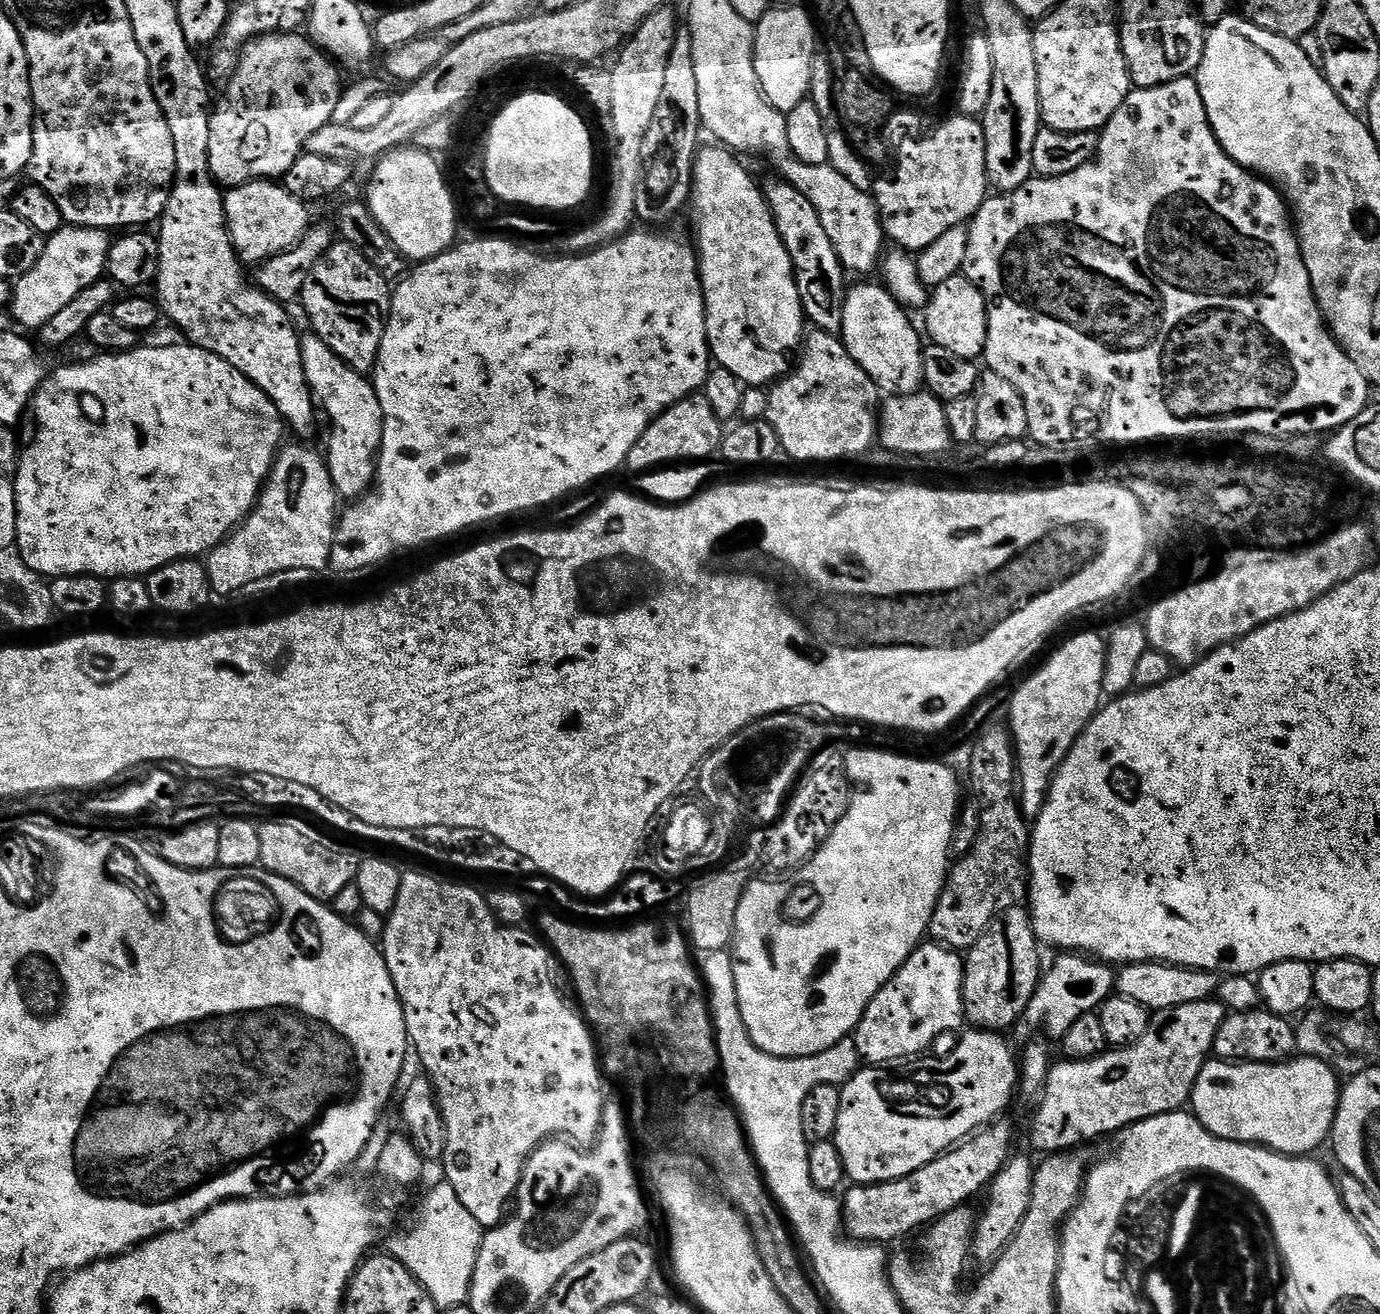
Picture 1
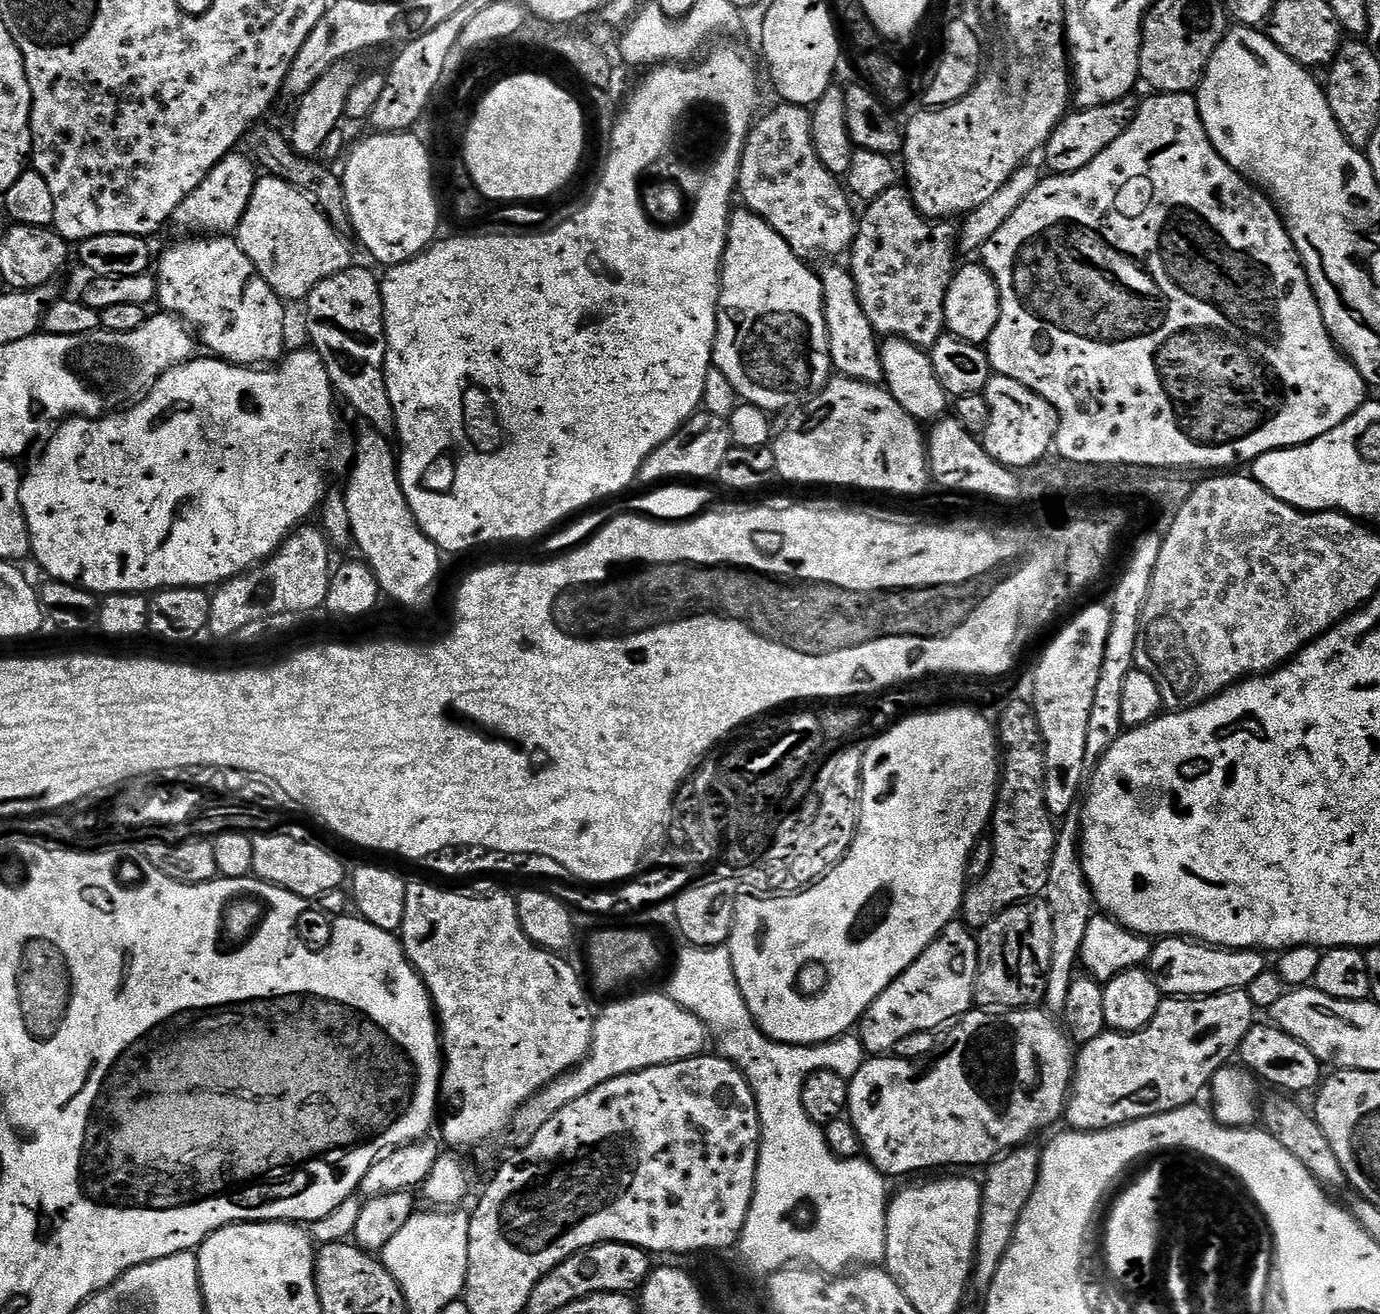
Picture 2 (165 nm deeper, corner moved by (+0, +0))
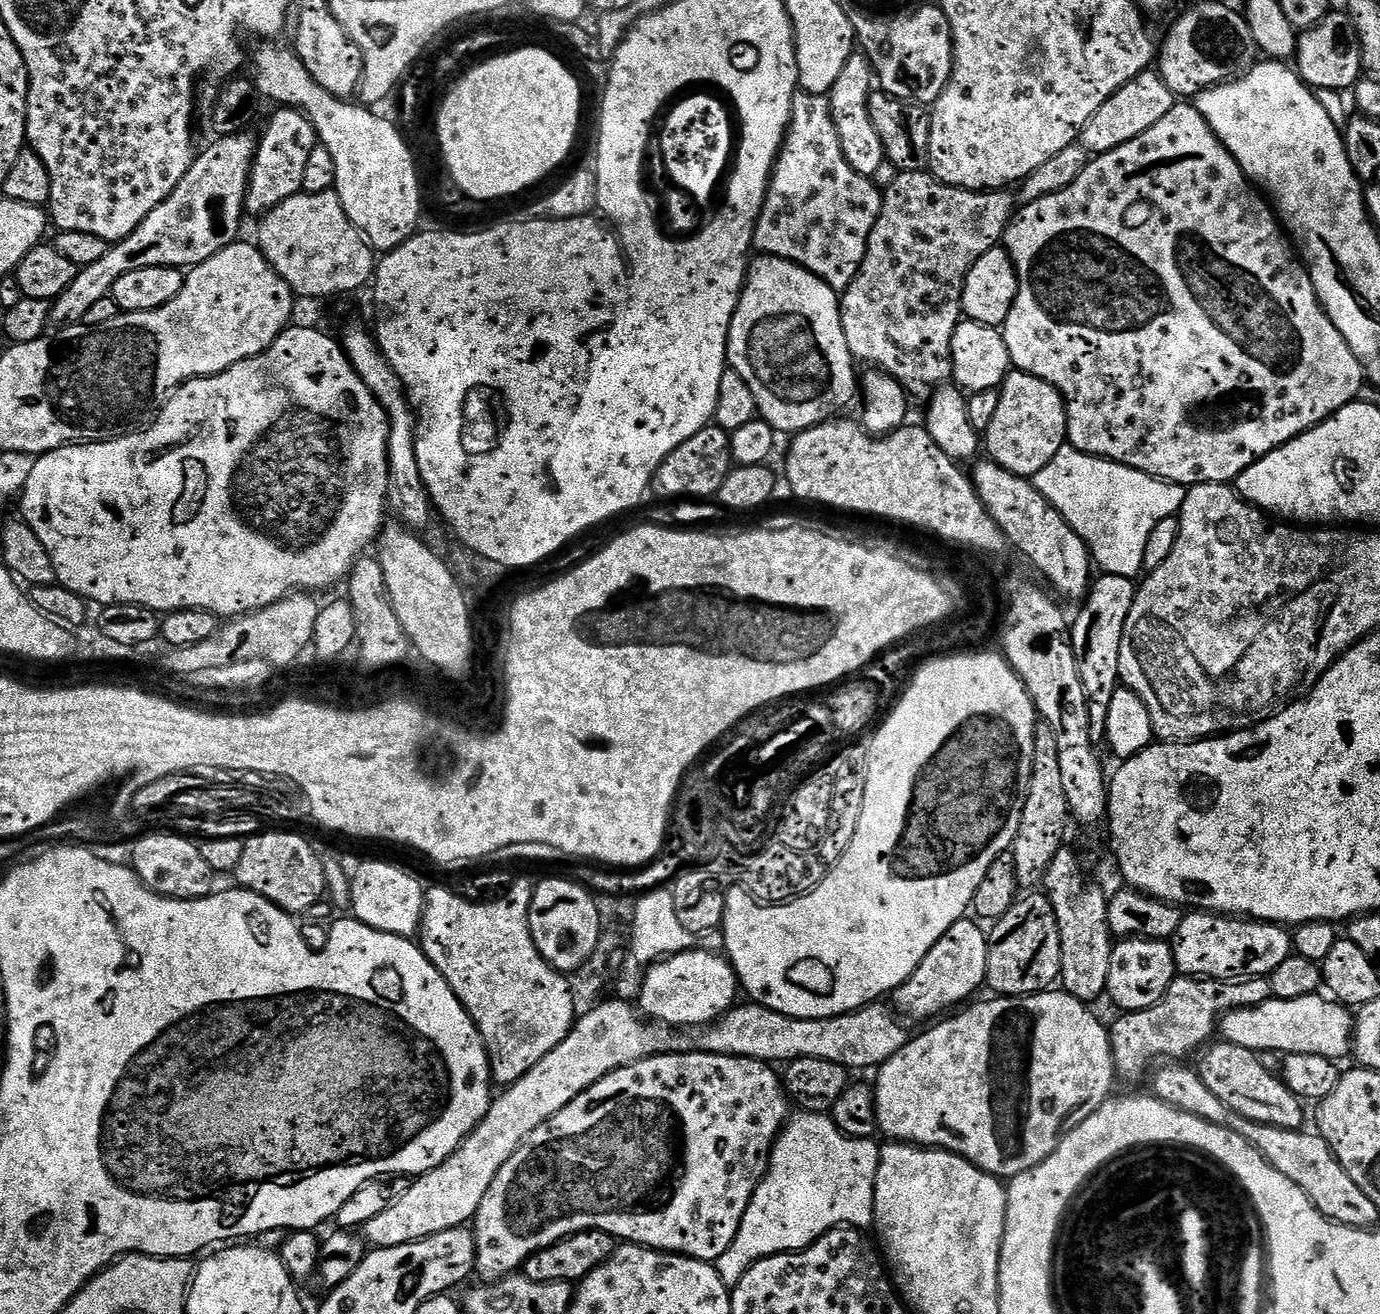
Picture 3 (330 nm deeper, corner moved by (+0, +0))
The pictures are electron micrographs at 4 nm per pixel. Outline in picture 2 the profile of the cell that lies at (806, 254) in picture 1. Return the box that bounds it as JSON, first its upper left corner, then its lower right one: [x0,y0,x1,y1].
[819,262,884,384]

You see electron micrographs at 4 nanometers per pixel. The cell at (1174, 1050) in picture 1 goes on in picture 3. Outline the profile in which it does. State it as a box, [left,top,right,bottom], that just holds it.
[1110,975,1273,1081]

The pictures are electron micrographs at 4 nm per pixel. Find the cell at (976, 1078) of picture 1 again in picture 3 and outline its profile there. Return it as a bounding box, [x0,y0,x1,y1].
[874,990,1118,1178]

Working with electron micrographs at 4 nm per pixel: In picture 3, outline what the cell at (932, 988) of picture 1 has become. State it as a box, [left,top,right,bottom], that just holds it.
[891,918,988,1021]

